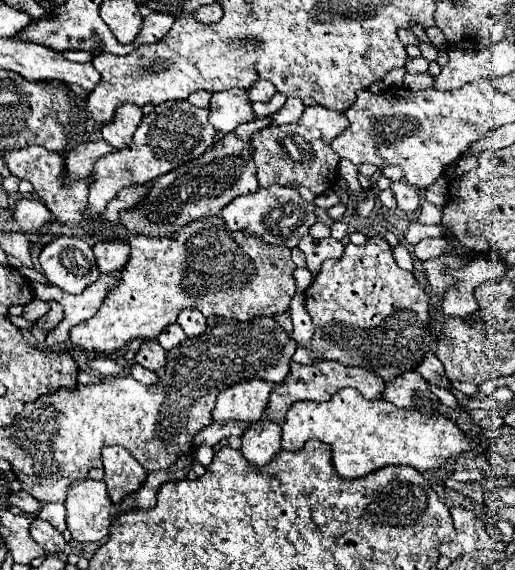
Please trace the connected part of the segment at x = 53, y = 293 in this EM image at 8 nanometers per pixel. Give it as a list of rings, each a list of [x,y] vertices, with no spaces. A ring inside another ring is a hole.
[[[102,274],[98,278],[98,282],[92,282],[86,286],[86,290],[78,296],[70,296],[68,292],[56,288],[56,286],[44,286],[40,282],[32,282],[32,290],[36,294],[36,298],[40,300],[56,300],[64,306],[64,320],[51,330],[47,336],[46,342],[51,343],[50,346],[68,342],[70,338],[70,328],[92,318],[100,304],[104,302],[106,294],[120,282],[120,274]]]

